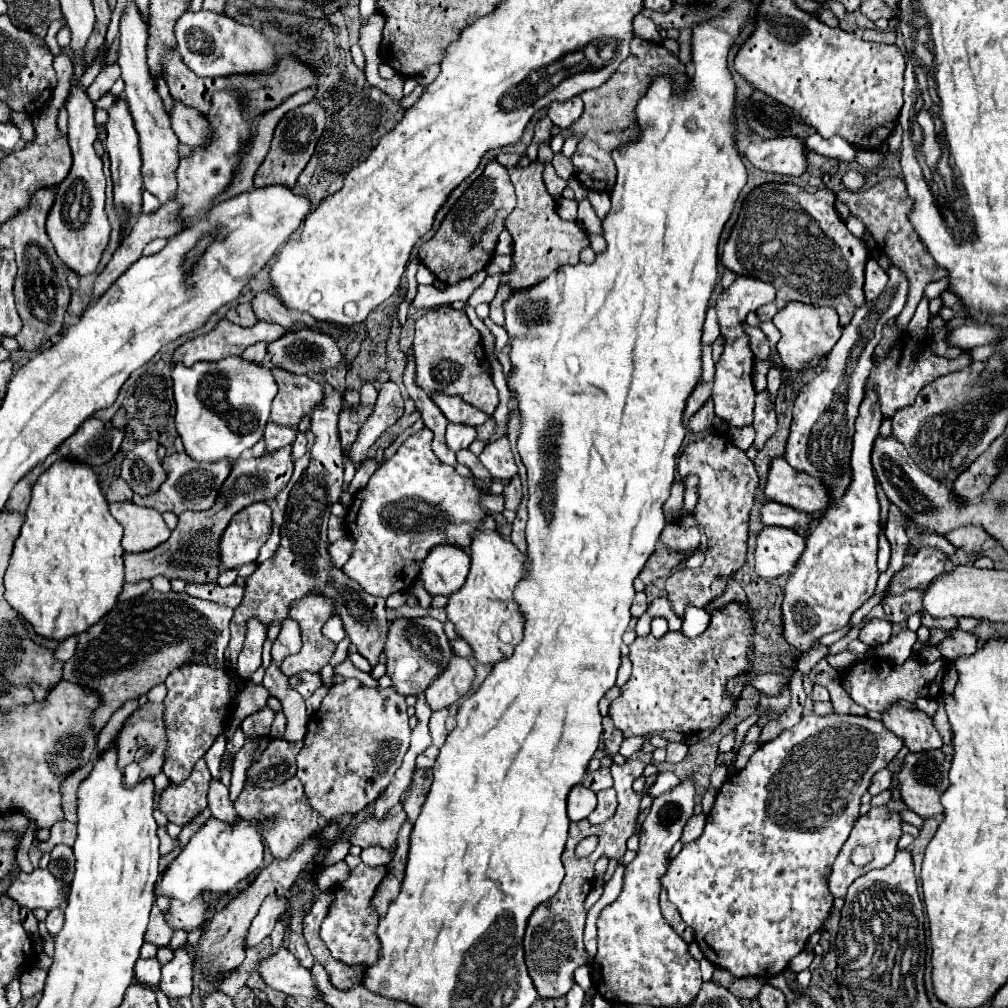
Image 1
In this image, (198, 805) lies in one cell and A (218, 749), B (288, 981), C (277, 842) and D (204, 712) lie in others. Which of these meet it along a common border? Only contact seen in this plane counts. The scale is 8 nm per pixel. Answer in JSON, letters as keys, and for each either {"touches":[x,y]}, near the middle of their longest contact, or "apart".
{"A":{"touches":[207,768]},"B":"apart","C":"apart","D":{"touches":[187,776]}}

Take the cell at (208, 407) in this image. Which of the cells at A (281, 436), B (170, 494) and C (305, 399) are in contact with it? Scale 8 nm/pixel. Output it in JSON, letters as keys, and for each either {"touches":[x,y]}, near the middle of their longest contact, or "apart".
{"A":{"touches":[265,427]},"B":{"touches":[207,462]},"C":{"touches":[275,395]}}

